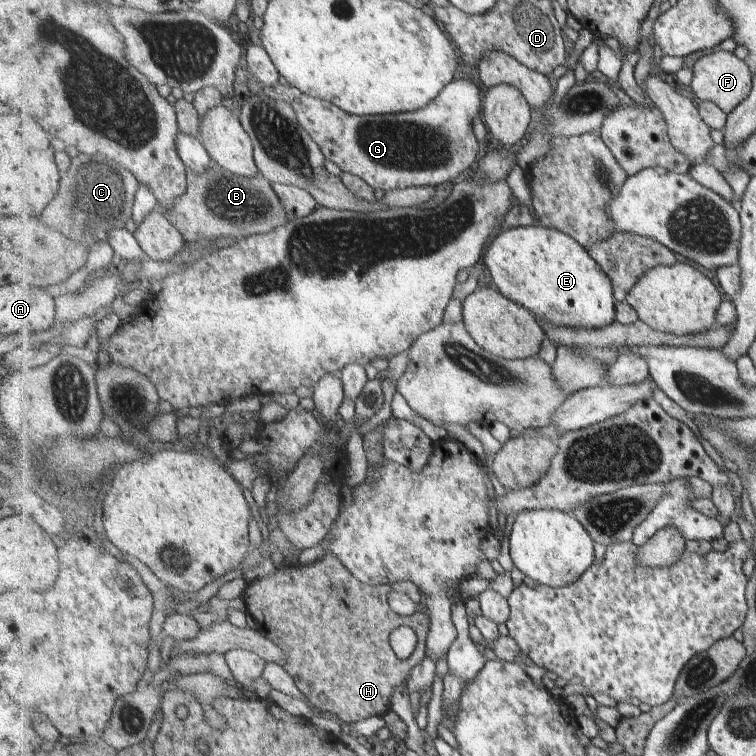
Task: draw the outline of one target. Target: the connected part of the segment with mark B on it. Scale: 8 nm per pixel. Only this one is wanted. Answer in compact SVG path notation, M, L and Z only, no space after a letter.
M213 161L207 172L199 174L187 168L187 175L187 192L177 196L173 208L162 208L160 201L158 207L181 230L186 242L213 241L228 236L235 240L245 239L275 231L275 228L293 220L273 189L273 184L261 173L257 176L238 176Z

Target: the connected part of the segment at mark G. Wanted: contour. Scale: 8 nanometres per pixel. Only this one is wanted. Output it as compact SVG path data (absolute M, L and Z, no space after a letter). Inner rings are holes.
M248 72L248 76L248 90L251 92L251 97L271 96L274 100L283 100L291 104L293 110L297 112L299 124L313 136L313 140L319 144L329 161L335 163L342 171L363 178L373 189L382 190L385 194L388 191L415 186L435 187L445 182L451 183L465 170L469 171L471 166L477 163L479 152L484 150L473 132L473 120L479 117L481 112L481 90L467 75L463 80L447 84L441 94L431 104L427 104L426 108L402 114L371 116L351 115L330 101L304 94L299 88L285 84L283 78L275 86L263 86L251 76L251 72Z

